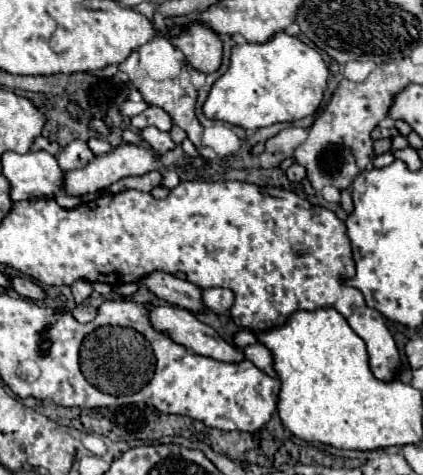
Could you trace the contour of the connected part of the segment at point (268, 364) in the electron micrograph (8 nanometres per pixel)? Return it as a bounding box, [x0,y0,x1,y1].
[245,344,277,378]

